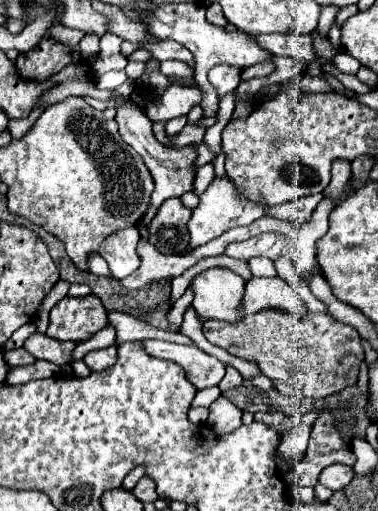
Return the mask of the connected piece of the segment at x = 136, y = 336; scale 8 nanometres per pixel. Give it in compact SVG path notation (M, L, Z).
M112 310L112 326L116 328L116 342L118 344L124 344L128 340L158 339L178 344L195 345L182 332L166 332L166 330L154 328L154 326L140 322L134 316L120 312L120 310Z

